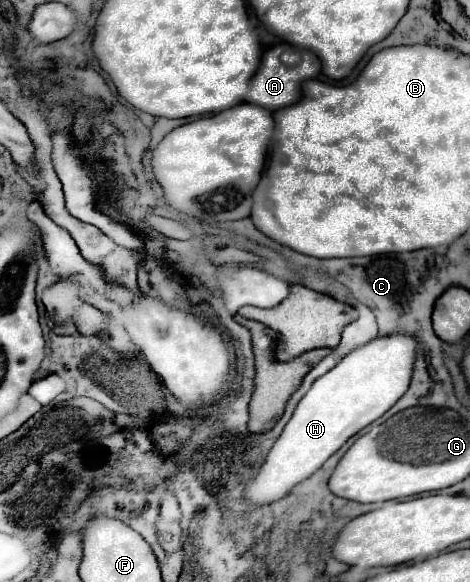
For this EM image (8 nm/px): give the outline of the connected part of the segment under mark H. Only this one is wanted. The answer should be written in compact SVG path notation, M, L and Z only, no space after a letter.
M390 335L368 341L346 355L332 371L316 379L312 389L296 405L290 421L272 445L262 467L246 485L246 505L262 507L280 501L292 491L292 487L314 475L352 435L382 417L408 391L412 367L414 339L408 335Z

